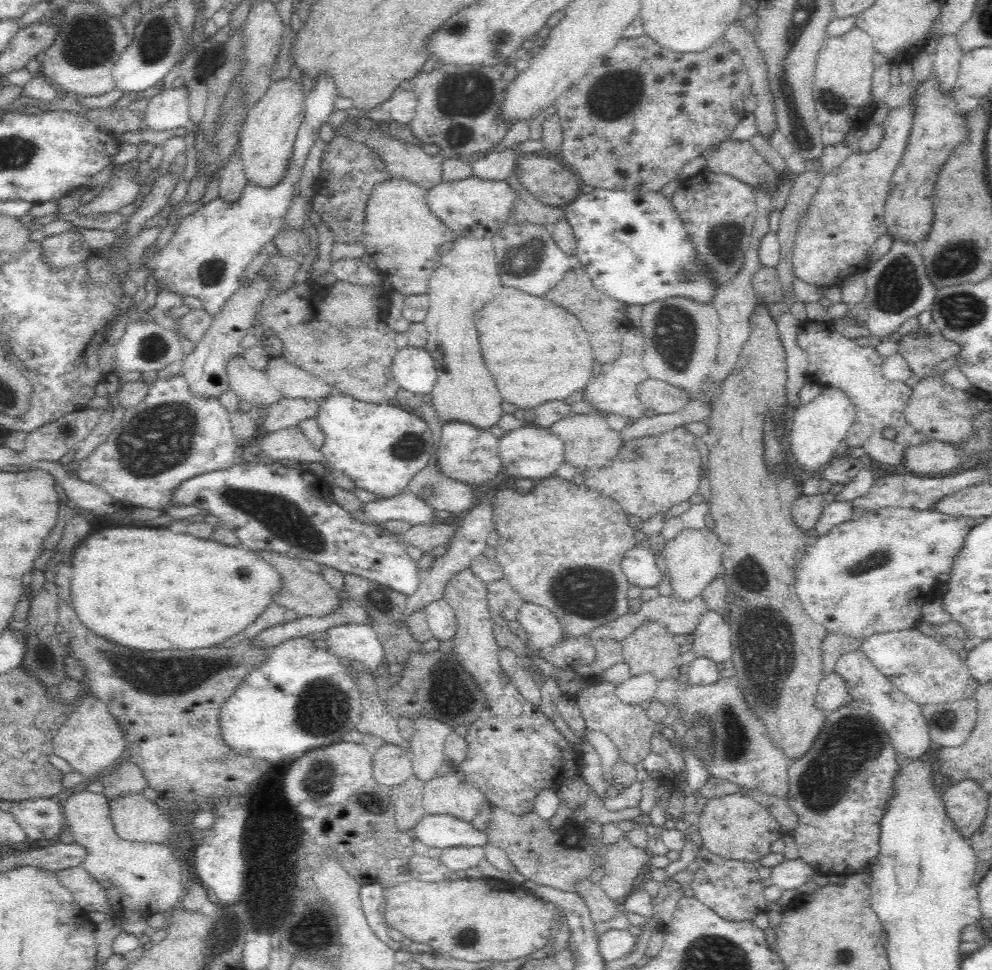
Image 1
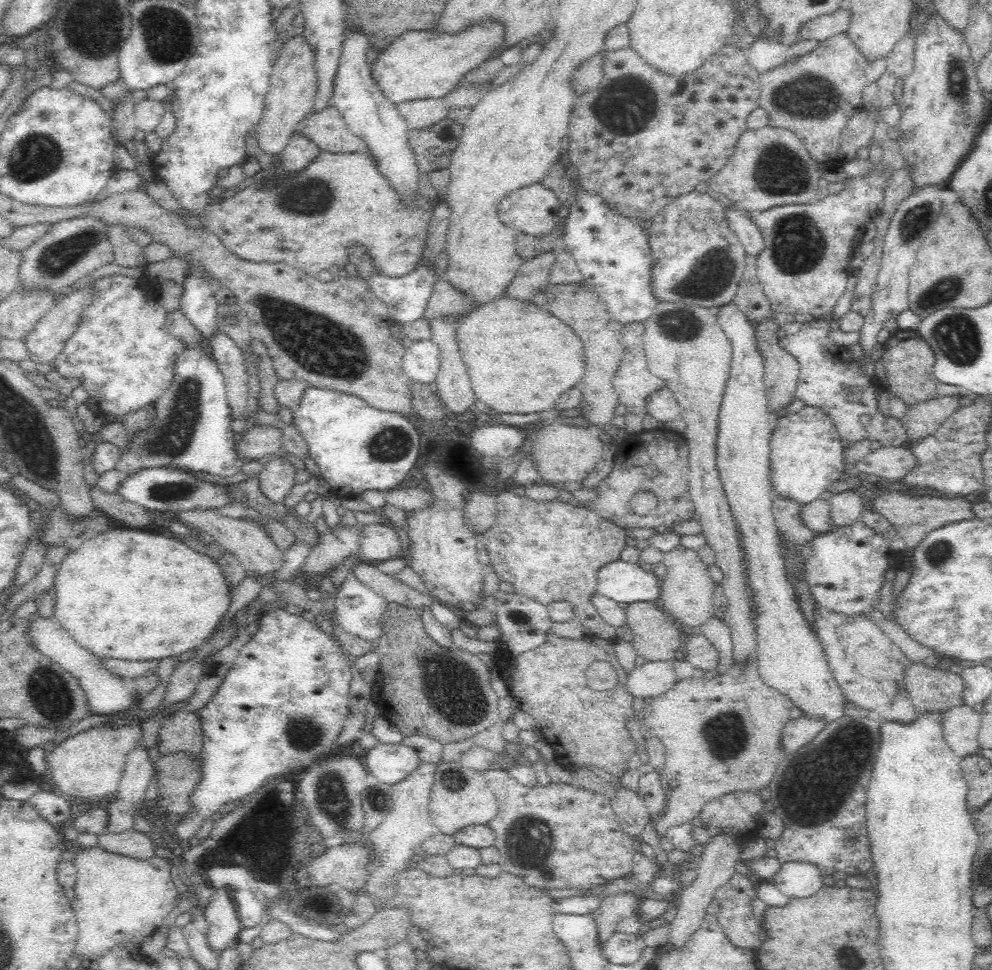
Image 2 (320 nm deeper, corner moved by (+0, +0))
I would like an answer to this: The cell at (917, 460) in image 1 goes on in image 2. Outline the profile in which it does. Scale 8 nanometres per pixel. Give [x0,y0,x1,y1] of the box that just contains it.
[848,446,916,481]

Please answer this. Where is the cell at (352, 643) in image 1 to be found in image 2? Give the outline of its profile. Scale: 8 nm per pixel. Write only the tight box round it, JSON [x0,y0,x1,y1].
[334,573,389,643]

